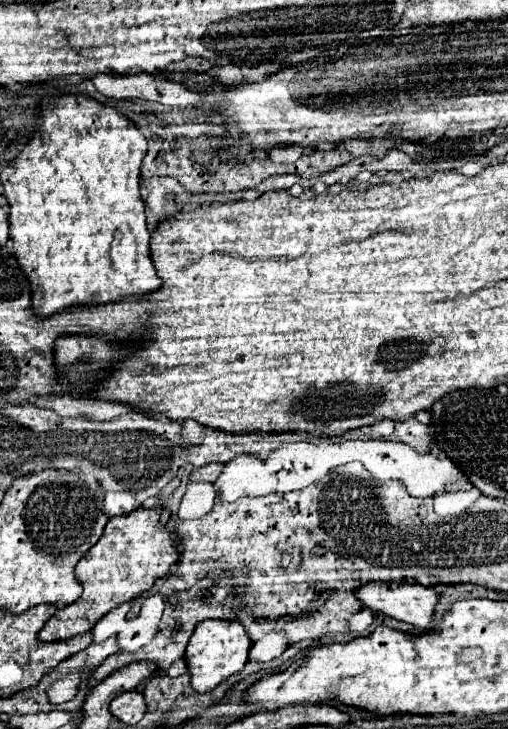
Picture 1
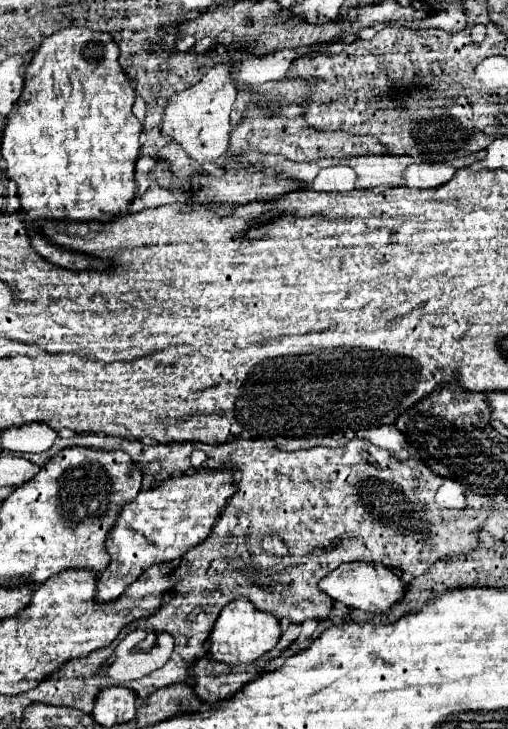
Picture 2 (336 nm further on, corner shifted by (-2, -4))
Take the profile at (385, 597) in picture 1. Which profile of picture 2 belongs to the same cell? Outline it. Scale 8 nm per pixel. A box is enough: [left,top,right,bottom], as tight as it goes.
[319,563,405,613]

